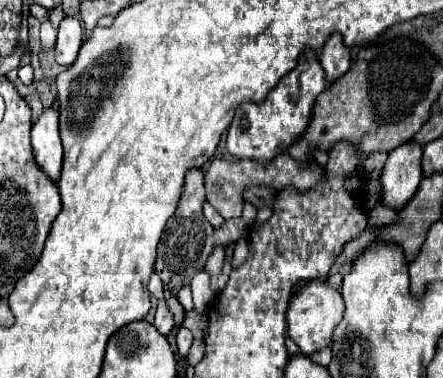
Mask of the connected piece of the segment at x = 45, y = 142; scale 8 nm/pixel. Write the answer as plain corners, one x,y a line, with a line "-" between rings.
55,104
45,108
39,120
33,124
31,144
33,144
33,154
39,168
51,180
57,180
61,174
63,146
59,138
59,108

